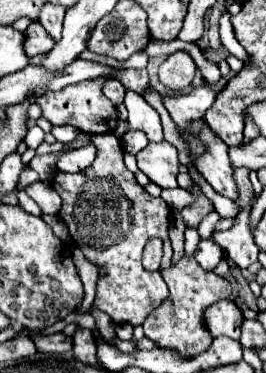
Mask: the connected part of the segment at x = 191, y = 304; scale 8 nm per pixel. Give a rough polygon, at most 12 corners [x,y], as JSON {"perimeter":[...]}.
{"perimeter":[[182,257],[164,269],[170,295],[144,321],[158,347],[212,345],[204,311],[230,281]]}

